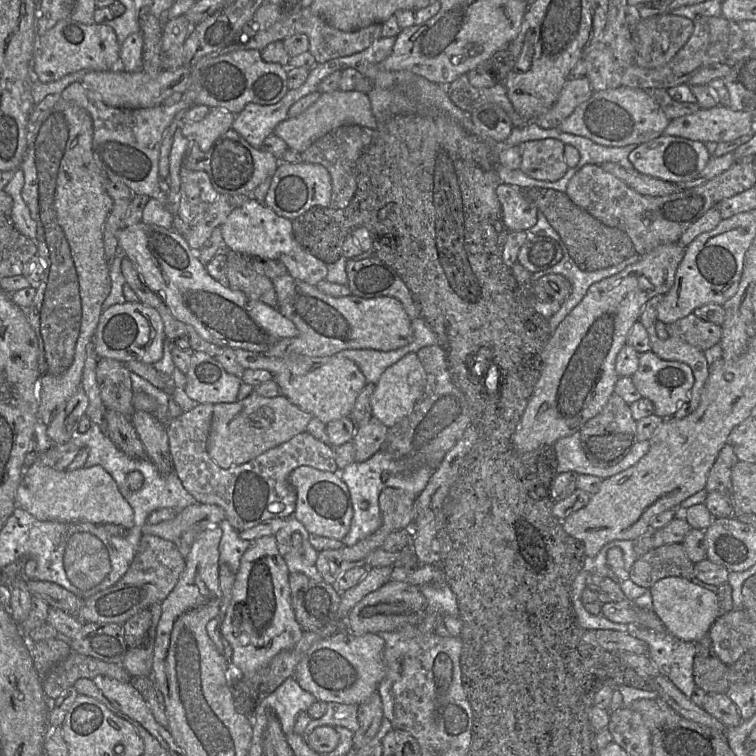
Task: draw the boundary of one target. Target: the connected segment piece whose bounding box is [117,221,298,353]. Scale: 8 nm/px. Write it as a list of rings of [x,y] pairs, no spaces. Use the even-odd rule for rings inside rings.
[[[140,221],[122,227],[117,240],[119,251],[131,261],[145,285],[162,299],[172,316],[192,326],[207,342],[222,348],[264,353],[280,339],[298,335],[294,323],[277,308],[252,300],[212,278],[185,238],[172,228]]]

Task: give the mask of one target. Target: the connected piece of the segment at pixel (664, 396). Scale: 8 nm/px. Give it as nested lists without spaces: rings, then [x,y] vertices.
[[[650,350],[639,354],[638,369],[631,379],[641,398],[652,402],[653,414],[663,419],[673,417],[679,406],[687,399],[694,383],[693,373],[688,365],[663,360]]]

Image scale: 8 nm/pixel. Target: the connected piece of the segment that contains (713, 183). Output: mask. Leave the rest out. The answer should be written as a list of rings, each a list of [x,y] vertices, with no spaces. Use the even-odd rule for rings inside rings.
[[[746,157],[702,185],[665,196],[642,195],[599,165],[584,165],[569,180],[565,193],[575,205],[604,225],[625,232],[636,254],[644,255],[660,245],[676,243],[708,210],[722,200],[754,186],[755,174],[751,157]]]

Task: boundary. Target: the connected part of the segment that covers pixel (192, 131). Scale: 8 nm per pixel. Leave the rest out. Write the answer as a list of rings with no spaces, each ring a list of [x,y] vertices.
[[[210,108],[208,114],[197,122],[184,122],[180,131],[190,142],[195,142],[201,151],[207,152],[213,143],[230,128],[235,115],[222,108]]]

